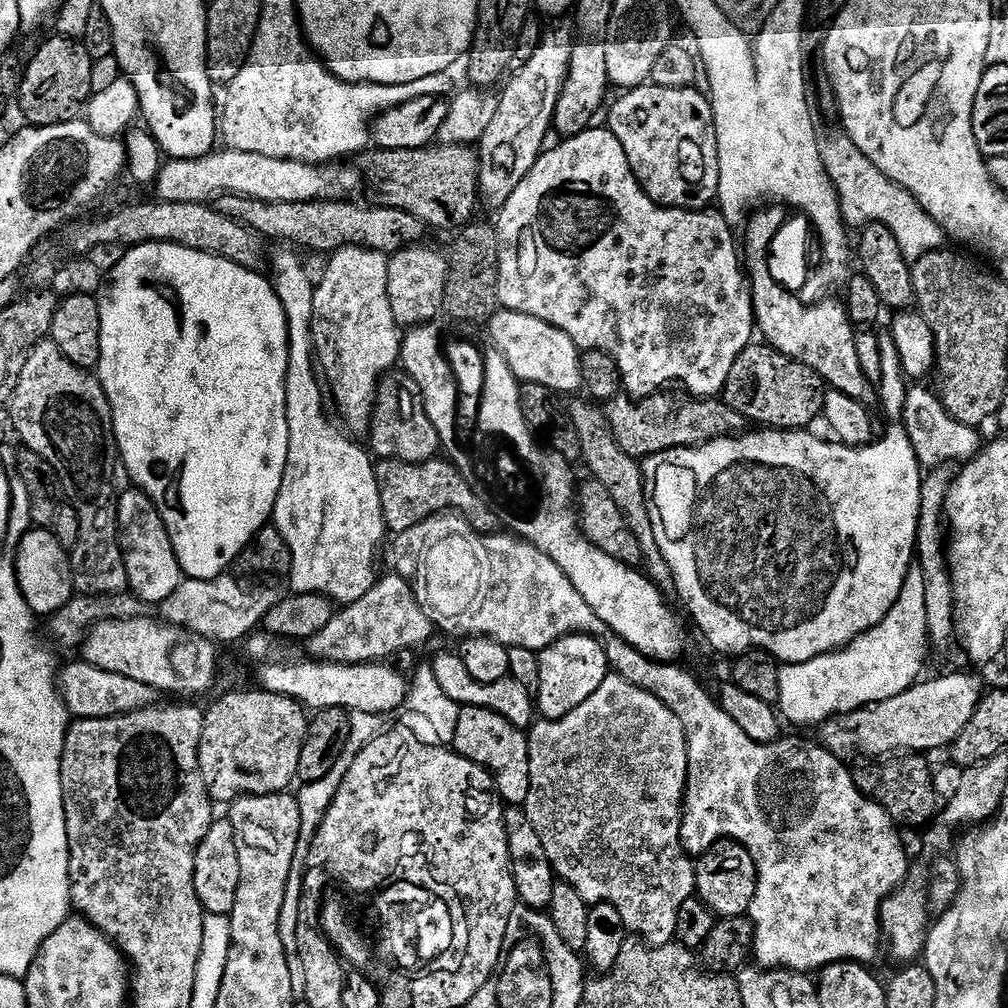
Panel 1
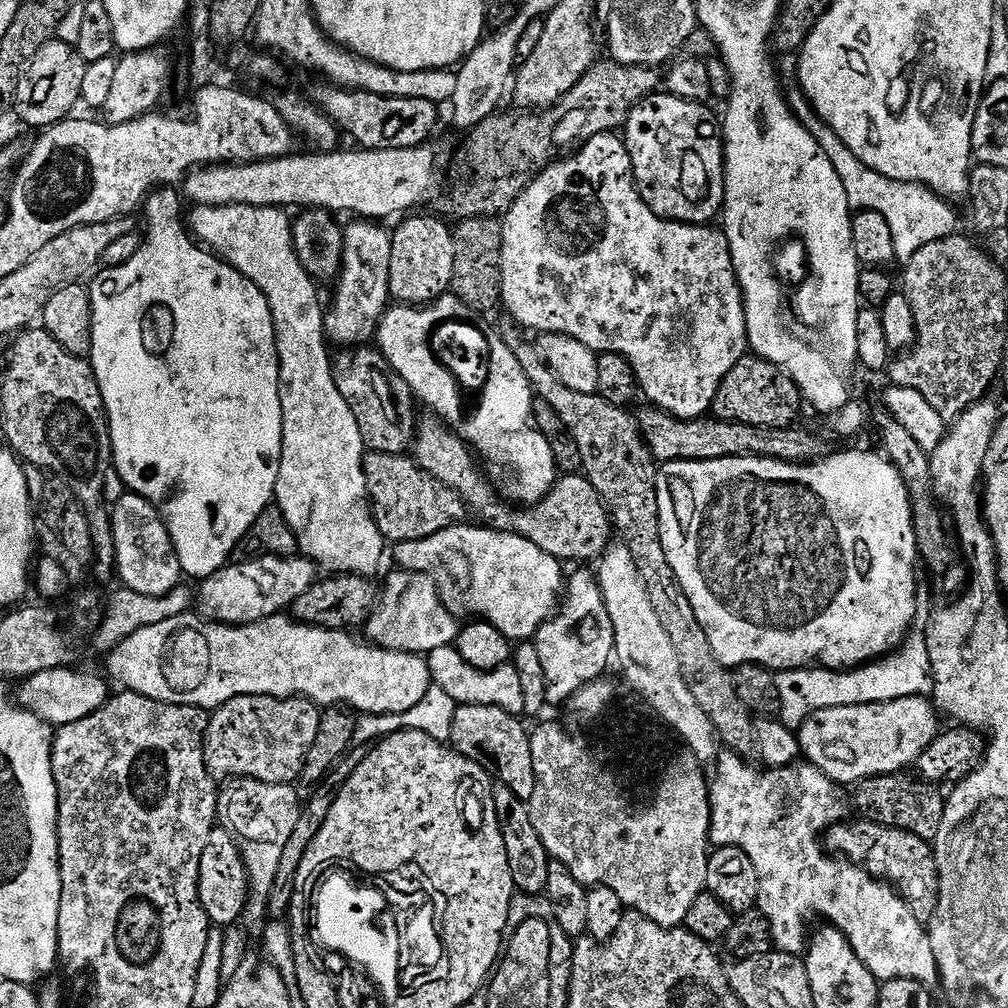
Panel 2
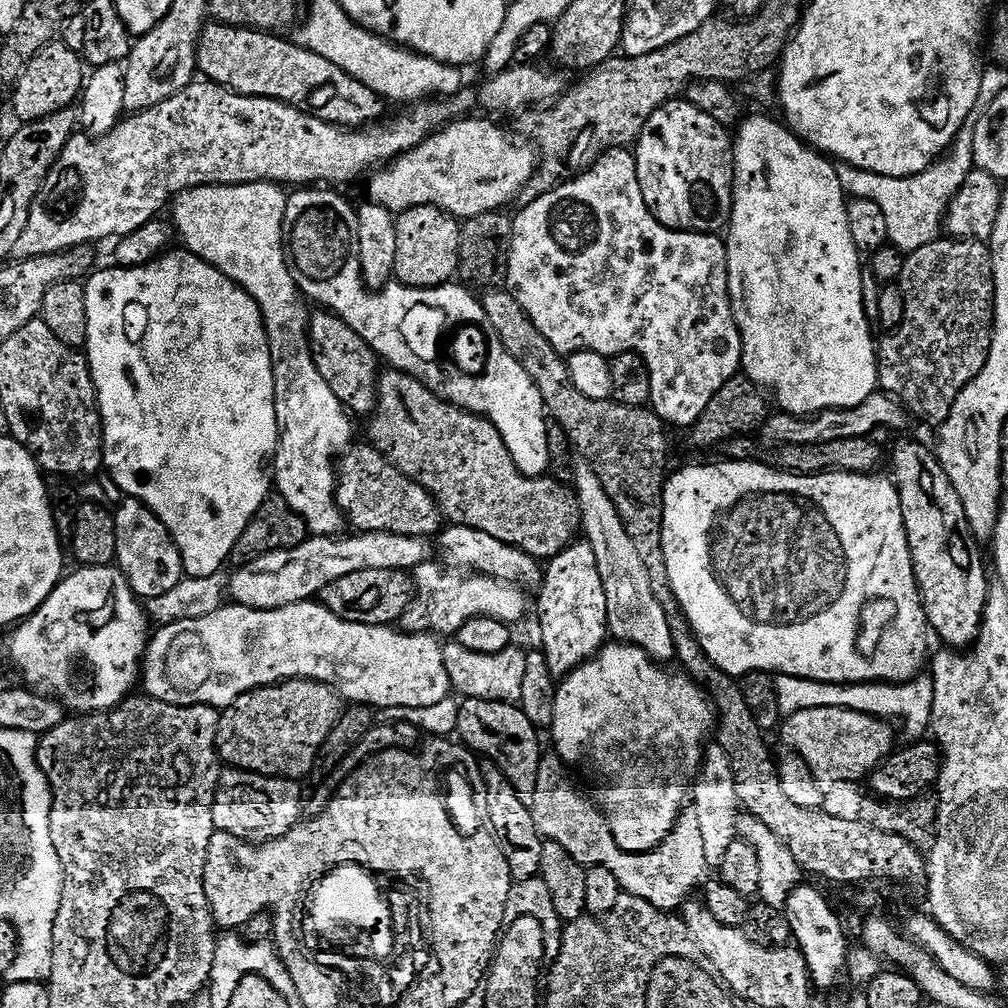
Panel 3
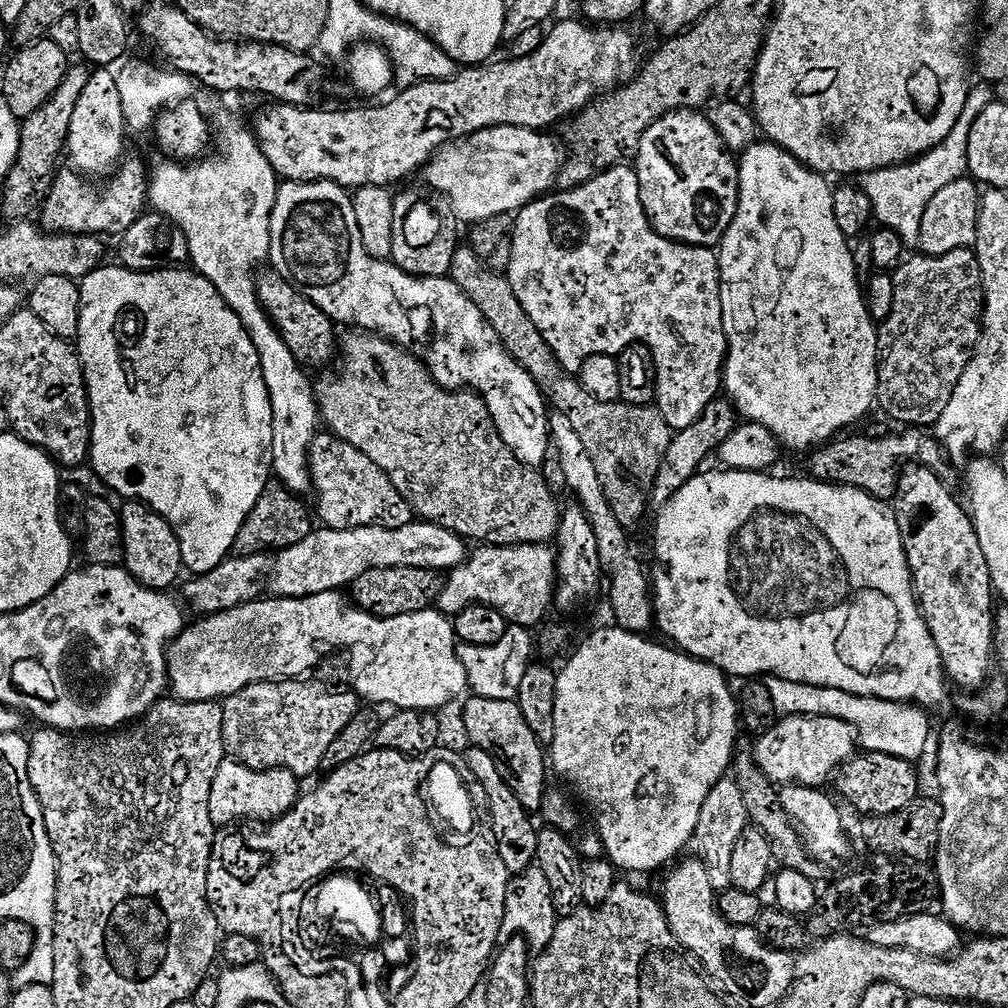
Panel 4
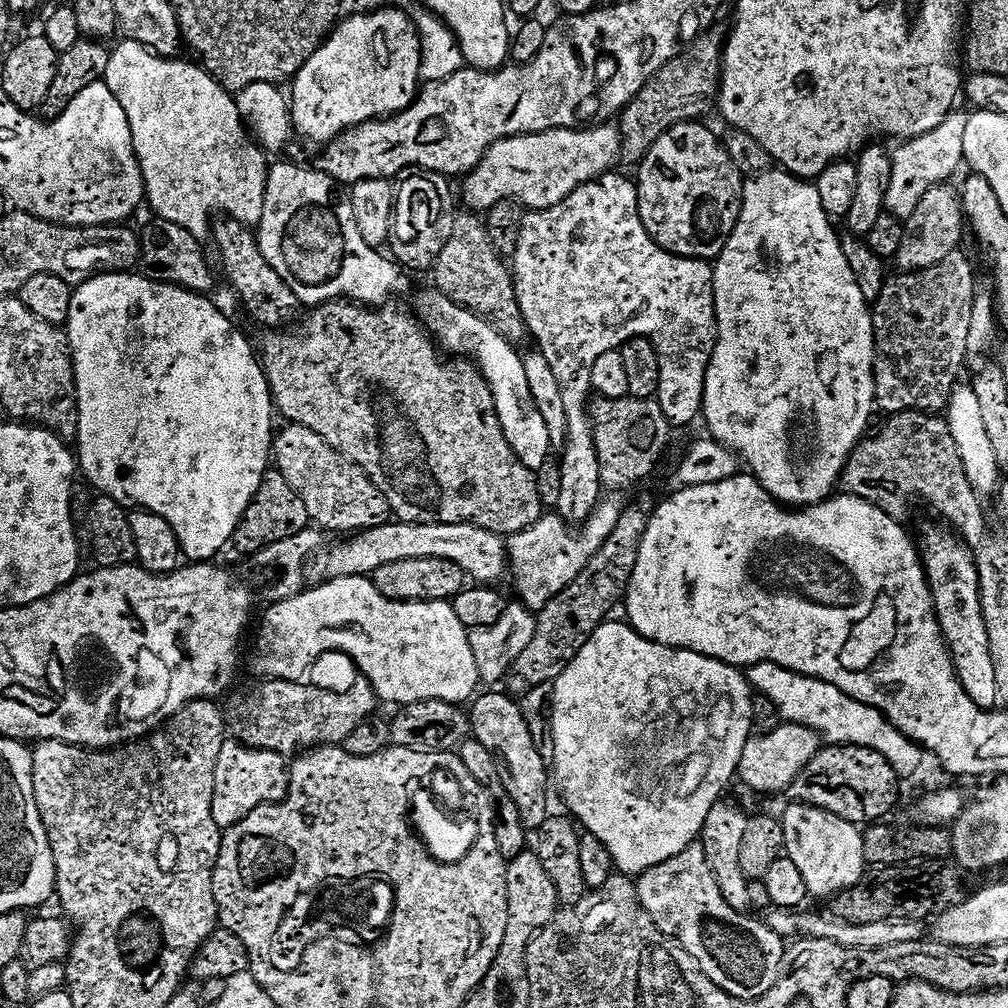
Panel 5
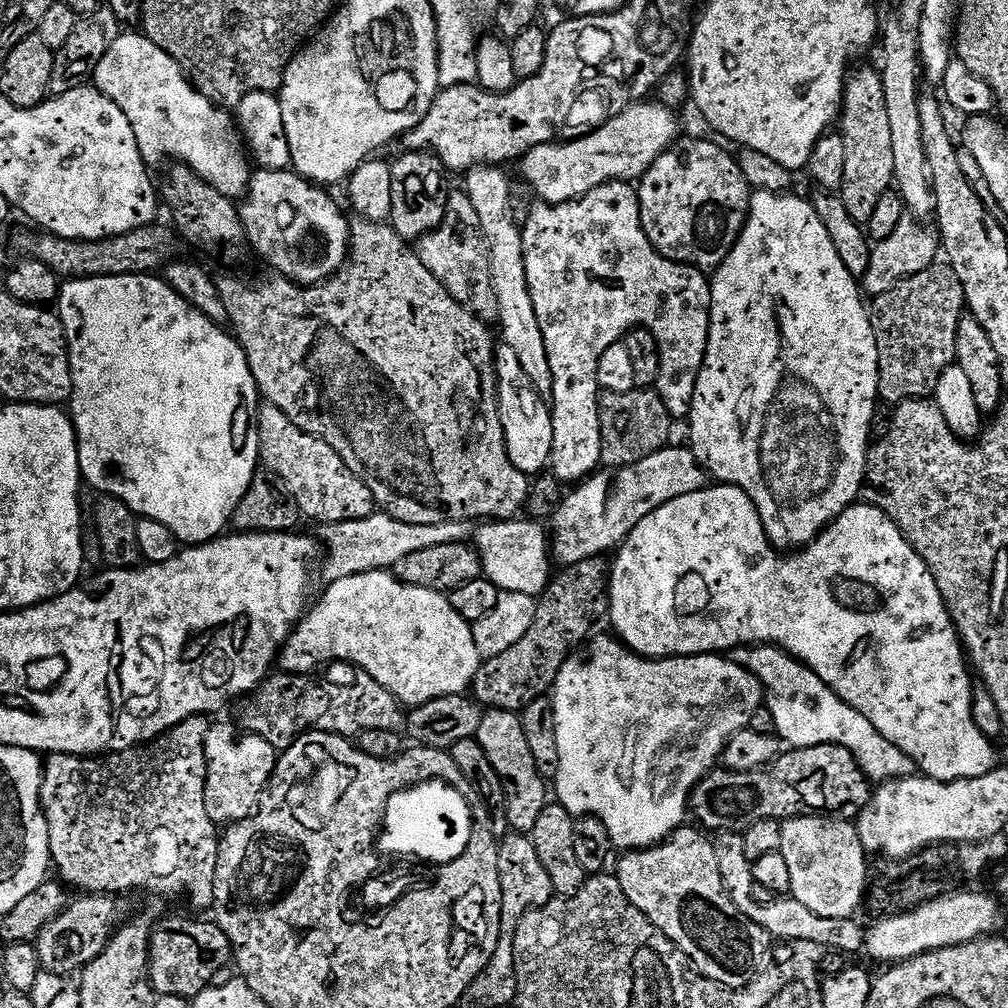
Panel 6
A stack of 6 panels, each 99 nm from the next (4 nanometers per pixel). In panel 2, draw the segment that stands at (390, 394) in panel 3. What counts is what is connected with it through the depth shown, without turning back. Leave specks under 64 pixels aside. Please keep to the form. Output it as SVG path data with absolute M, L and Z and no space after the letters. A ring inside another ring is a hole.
M428 414L416 425L414 441L414 459L423 472L429 472L438 482L442 482L450 490L454 490L463 498L465 504L473 513L481 516L487 527L498 532L513 532L515 536L526 538L538 546L538 550L546 550L555 560L567 562L576 560L580 552L588 552L592 548L592 539L596 536L597 553L607 552L610 537L614 528L610 523L606 505L594 486L583 474L574 476L561 475L556 485L548 491L541 504L520 506L516 512L508 512L509 505L505 503L499 492L490 483L482 468L476 465L477 457L473 449L439 415Z

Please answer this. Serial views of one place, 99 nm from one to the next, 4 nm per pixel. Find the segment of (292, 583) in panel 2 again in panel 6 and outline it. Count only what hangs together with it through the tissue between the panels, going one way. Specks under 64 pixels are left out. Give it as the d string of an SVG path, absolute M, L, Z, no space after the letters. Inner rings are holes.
M513 518L484 522L480 526L474 547L480 555L480 567L486 579L498 586L501 592L518 591L535 598L543 594L554 576L550 536L545 525L531 518Z

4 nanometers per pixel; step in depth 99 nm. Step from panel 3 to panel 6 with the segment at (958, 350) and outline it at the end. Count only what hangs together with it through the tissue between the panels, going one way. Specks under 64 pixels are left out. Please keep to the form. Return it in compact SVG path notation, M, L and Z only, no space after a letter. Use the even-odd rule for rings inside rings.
M947 262L931 264L926 270L897 282L886 294L875 297L870 304L870 315L878 346L879 399L895 406L904 400L931 397L938 378L953 367L958 326L966 315L958 274L954 274Z

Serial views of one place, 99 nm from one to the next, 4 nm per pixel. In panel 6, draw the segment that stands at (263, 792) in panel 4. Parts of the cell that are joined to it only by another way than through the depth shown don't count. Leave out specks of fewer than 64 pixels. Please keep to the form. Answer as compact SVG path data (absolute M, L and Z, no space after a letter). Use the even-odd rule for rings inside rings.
M220 722L213 723L208 730L208 745L206 746L206 756L208 758L208 782L206 784L206 814L218 826L231 826L247 817L244 812L251 816L248 808L256 810L259 798L264 790L269 786L271 778L268 775L268 768L275 768L278 756L268 756L264 748L256 748L256 740L252 740L255 734L249 732L246 736L232 736L232 732L220 732Z

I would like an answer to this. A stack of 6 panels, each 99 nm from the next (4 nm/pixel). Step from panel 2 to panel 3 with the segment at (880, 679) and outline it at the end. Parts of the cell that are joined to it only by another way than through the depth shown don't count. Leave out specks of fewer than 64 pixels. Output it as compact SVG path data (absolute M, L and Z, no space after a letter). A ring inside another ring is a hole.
M781 676L776 680L780 711L790 717L798 711L818 707L844 708L882 718L886 712L928 712L928 678L917 678L906 684L822 684L813 680L799 680L797 676Z

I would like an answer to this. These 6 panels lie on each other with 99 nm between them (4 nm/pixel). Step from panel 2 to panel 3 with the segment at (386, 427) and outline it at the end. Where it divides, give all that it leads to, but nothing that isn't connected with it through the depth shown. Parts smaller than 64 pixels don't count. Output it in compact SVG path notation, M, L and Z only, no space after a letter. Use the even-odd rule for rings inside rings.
M327 310L316 312L309 319L307 334L318 374L326 378L330 390L334 390L337 398L357 417L371 417L378 407L378 377L382 371L376 351L336 313Z

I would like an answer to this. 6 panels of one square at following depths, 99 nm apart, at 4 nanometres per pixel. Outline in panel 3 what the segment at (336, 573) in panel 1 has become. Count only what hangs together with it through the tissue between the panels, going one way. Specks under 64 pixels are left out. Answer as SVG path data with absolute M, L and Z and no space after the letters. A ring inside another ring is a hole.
M230 184L189 188L180 193L170 204L171 223L184 239L183 247L208 264L214 265L226 278L230 278L244 292L252 296L264 319L268 345L274 366L274 398L276 417L280 427L280 440L276 444L274 461L274 488L286 502L304 519L312 536L339 537L346 528L346 517L336 505L336 477L338 457L347 452L352 440L352 420L349 409L330 390L326 378L318 374L314 366L311 346L308 342L310 312L304 309L305 297L288 269L286 255L286 214L288 196L279 184Z

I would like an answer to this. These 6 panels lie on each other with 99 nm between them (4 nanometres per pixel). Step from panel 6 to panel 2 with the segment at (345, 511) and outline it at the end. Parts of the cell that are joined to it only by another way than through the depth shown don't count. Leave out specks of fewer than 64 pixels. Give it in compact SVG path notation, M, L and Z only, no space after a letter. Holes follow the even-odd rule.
M368 452L364 457L364 473L372 516L385 541L393 545L430 538L469 519L470 509L463 498L438 482L438 478L434 478L429 472L423 472L415 459L407 455Z

